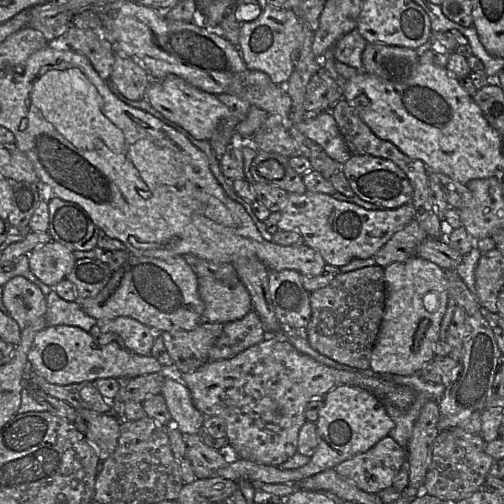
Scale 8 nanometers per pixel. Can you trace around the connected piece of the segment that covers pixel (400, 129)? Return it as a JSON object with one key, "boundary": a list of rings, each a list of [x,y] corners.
{"boundary":[[[421,50],[419,52],[419,59],[415,69],[410,76],[402,82],[391,82],[376,75],[369,74],[365,71],[360,71],[357,75],[350,79],[345,79],[343,87],[343,99],[354,106],[362,121],[372,130],[372,132],[382,140],[387,140],[393,143],[403,154],[422,161],[428,170],[442,173],[462,184],[467,184],[474,179],[483,179],[492,176],[498,176],[502,173],[503,168],[503,153],[502,144],[503,137],[487,122],[481,108],[468,94],[468,92],[460,85],[458,78],[449,73],[446,67],[437,66],[433,62],[432,50]]]}

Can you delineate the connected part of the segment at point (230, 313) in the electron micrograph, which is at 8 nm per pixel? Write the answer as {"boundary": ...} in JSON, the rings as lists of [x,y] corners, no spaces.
{"boundary":[[[198,277],[198,292],[204,303],[203,322],[227,323],[242,319],[252,308],[252,300],[245,285],[239,281],[237,283],[223,283],[213,277]]]}

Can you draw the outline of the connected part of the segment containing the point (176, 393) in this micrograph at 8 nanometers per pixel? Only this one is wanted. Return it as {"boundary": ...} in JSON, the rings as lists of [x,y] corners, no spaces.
{"boundary":[[[165,377],[161,394],[174,426],[183,434],[199,434],[206,416],[195,407],[187,386],[171,377]]]}

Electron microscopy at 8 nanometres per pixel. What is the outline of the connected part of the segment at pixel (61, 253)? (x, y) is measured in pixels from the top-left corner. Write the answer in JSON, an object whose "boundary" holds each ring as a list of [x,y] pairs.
{"boundary":[[[54,240],[25,255],[28,255],[30,271],[51,288],[66,278],[76,261],[73,251]]]}

